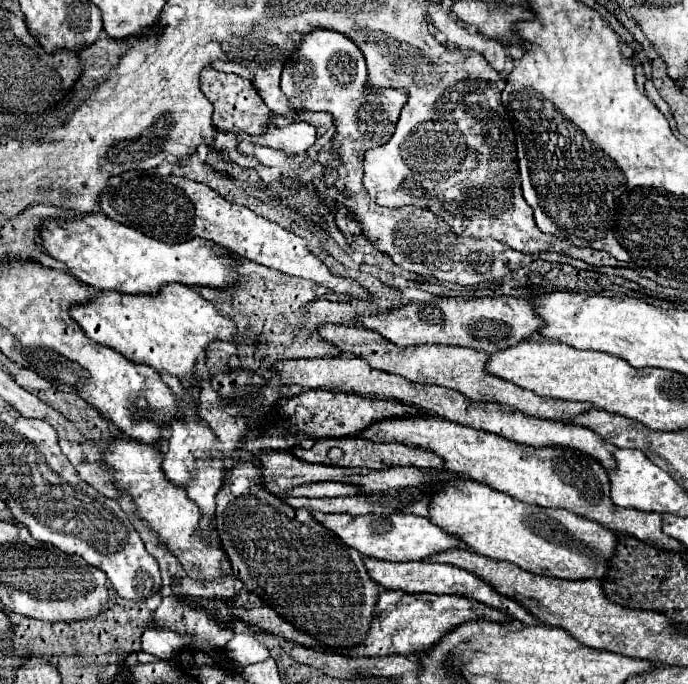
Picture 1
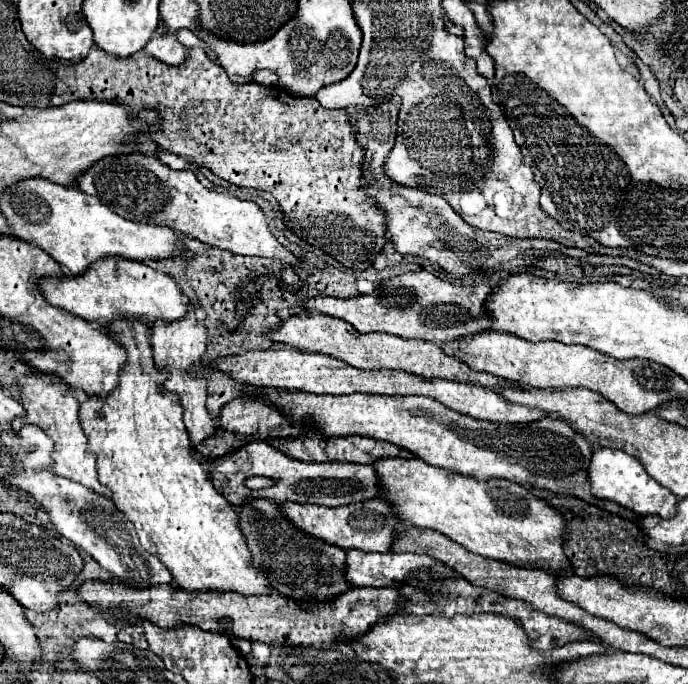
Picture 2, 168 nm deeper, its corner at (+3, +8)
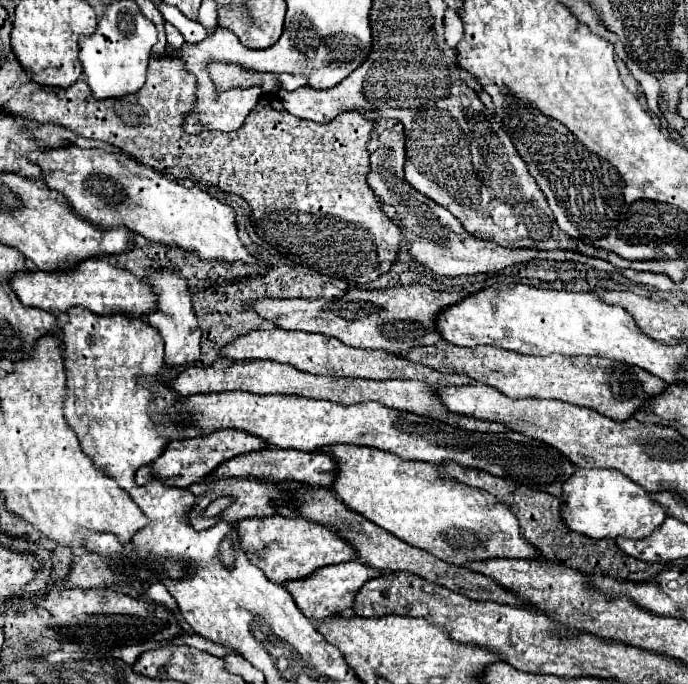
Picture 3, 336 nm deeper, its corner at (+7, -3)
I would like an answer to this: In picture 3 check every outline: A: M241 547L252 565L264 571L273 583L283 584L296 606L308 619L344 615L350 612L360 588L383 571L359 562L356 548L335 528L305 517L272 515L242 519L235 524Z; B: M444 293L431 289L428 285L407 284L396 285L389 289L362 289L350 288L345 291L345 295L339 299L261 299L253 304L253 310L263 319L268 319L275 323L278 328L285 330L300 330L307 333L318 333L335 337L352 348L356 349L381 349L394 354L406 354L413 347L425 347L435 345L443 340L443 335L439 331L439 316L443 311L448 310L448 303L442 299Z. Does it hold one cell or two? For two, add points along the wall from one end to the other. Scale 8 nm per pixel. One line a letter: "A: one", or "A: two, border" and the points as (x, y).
A: two, border (358, 560), (327, 564), (305, 577), (287, 580), (283, 584)
B: one

